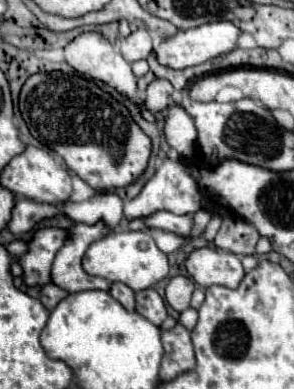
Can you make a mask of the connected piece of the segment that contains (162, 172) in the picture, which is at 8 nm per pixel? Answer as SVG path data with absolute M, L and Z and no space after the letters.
M166 158L164 164L158 168L158 174L154 174L152 180L146 182L142 192L136 198L124 202L124 218L126 220L148 218L150 214L154 214L158 210L168 210L168 212L174 212L174 214L188 214L188 212L194 212L192 204L196 204L196 210L202 206L202 194L200 194L198 182L188 172L184 160Z

